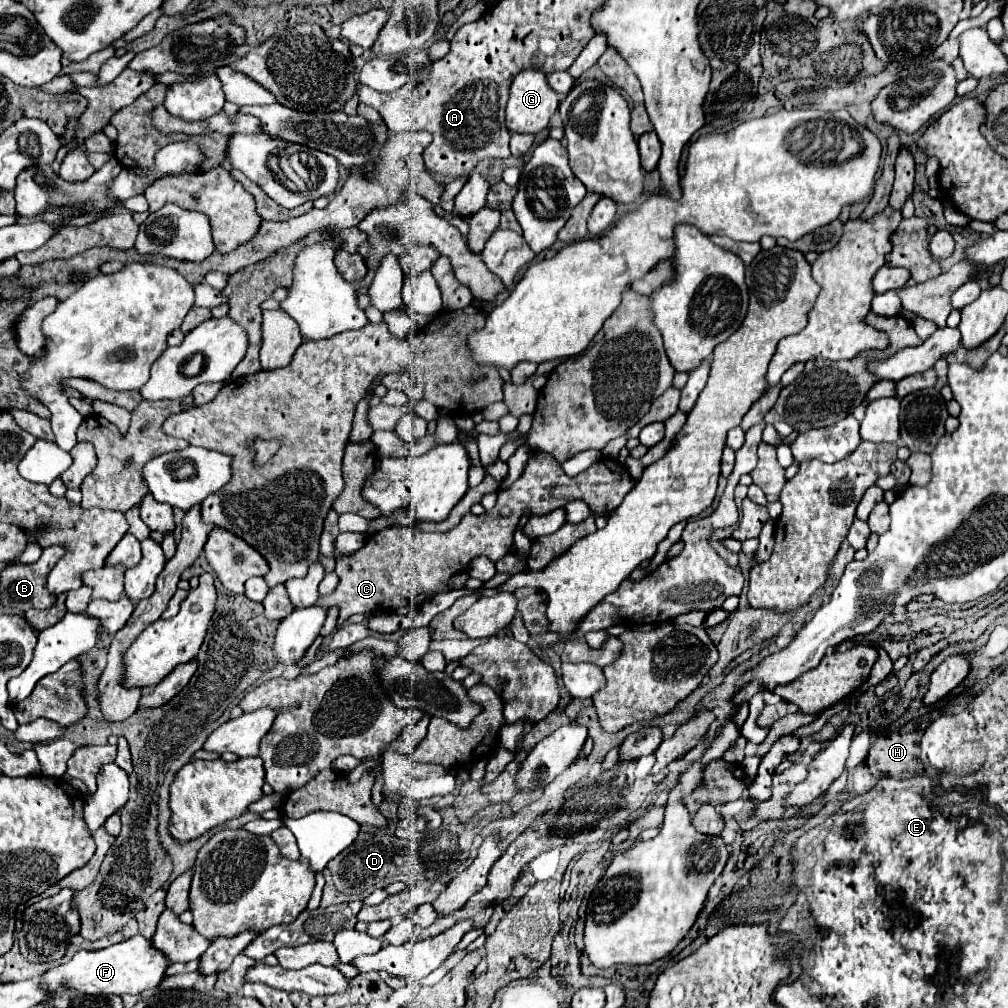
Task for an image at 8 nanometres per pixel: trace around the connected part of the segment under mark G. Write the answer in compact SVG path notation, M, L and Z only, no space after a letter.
M537 69L521 71L511 85L505 123L513 133L539 133L559 107L557 93L549 87L547 75Z

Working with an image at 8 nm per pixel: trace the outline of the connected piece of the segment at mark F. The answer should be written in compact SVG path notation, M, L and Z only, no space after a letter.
M135 935L101 951L75 953L71 961L49 969L43 975L43 983L49 989L67 985L77 993L89 993L89 995L125 995L125 993L137 995L141 991L155 989L165 977L167 967L169 967L169 957L165 957L163 951L153 947L153 943L143 935Z

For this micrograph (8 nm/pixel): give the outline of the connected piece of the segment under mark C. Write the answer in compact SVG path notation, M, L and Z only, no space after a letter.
M533 451L523 475L509 489L497 491L497 503L491 511L483 515L467 513L461 523L447 533L423 533L415 527L385 527L377 531L363 549L353 555L337 557L335 571L341 579L339 587L317 603L325 607L337 605L341 609L337 625L355 613L391 611L401 605L419 607L427 595L439 593L451 575L465 573L473 557L485 555L495 563L503 555L512 553L513 531L525 511L529 515L545 515L571 501L585 501L593 513L609 515L633 489L633 479L619 461L607 457L599 461L601 463L593 463L587 471L571 479L553 457Z

